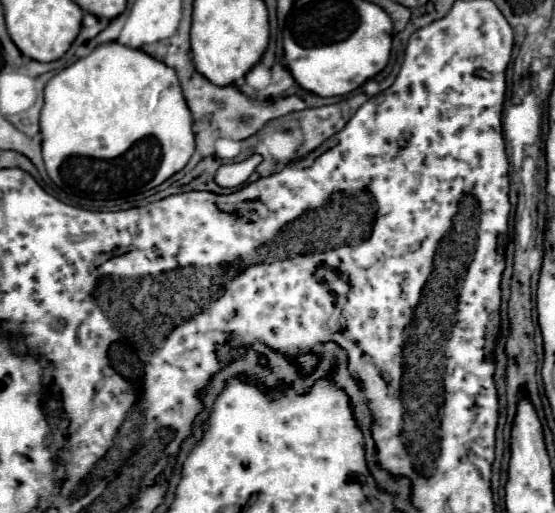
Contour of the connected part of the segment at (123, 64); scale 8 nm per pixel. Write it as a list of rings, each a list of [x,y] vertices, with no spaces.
[[[116,41],[96,47],[90,55],[78,59],[46,83],[40,133],[50,179],[66,193],[86,199],[120,199],[150,191],[184,169],[194,153],[192,113],[174,71],[148,53]]]

